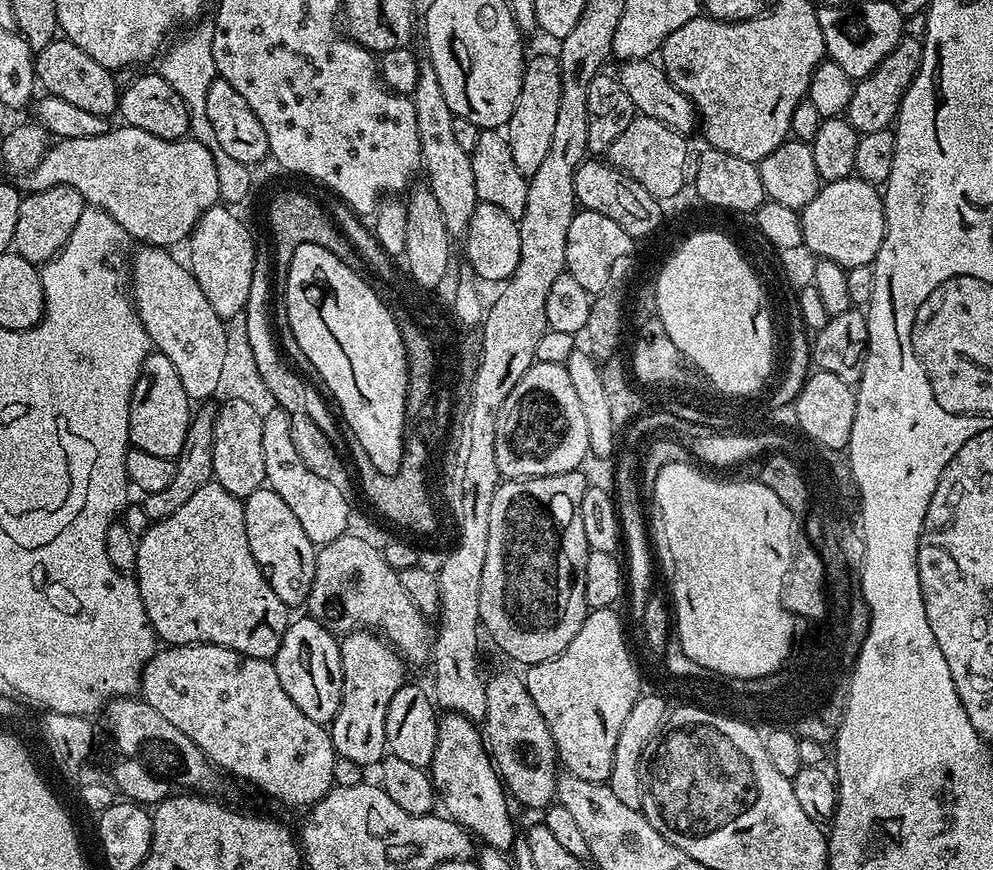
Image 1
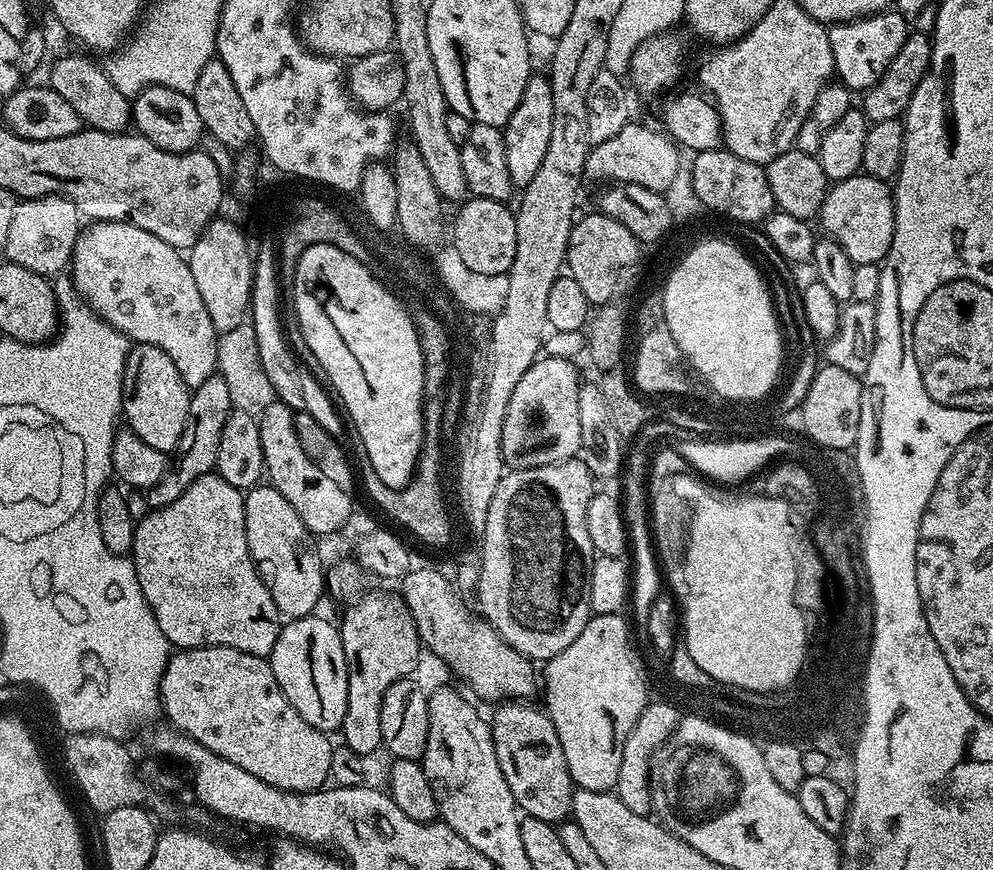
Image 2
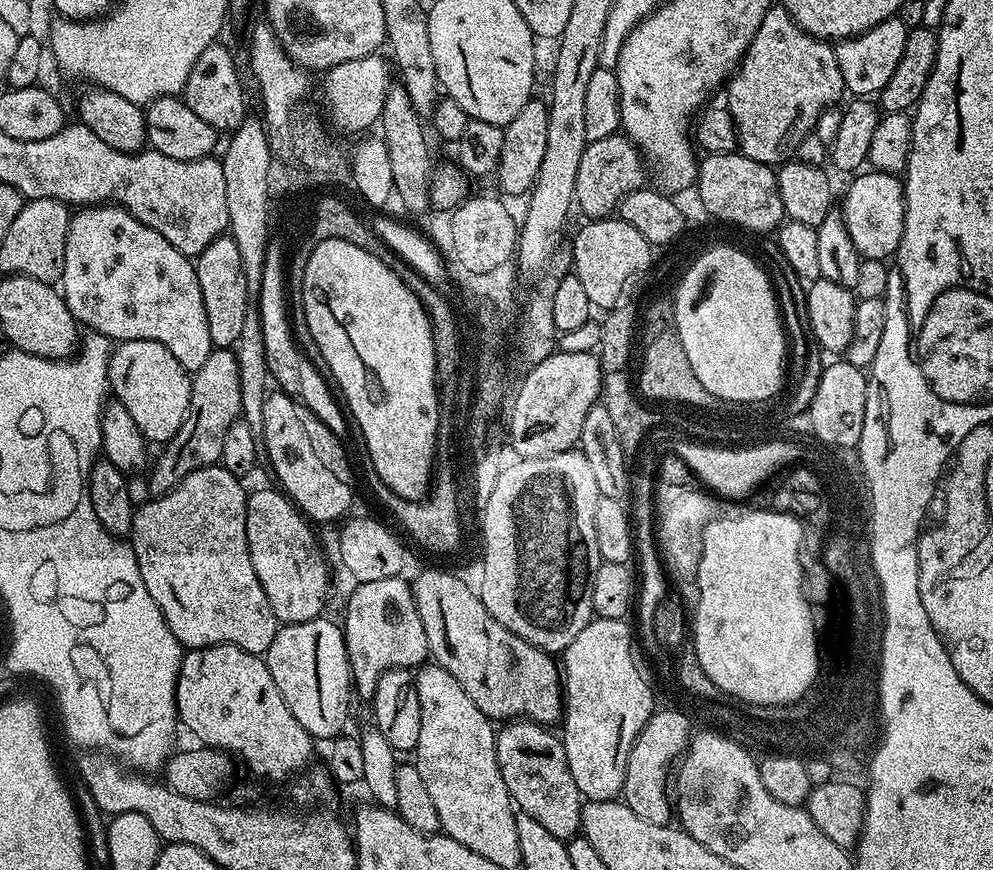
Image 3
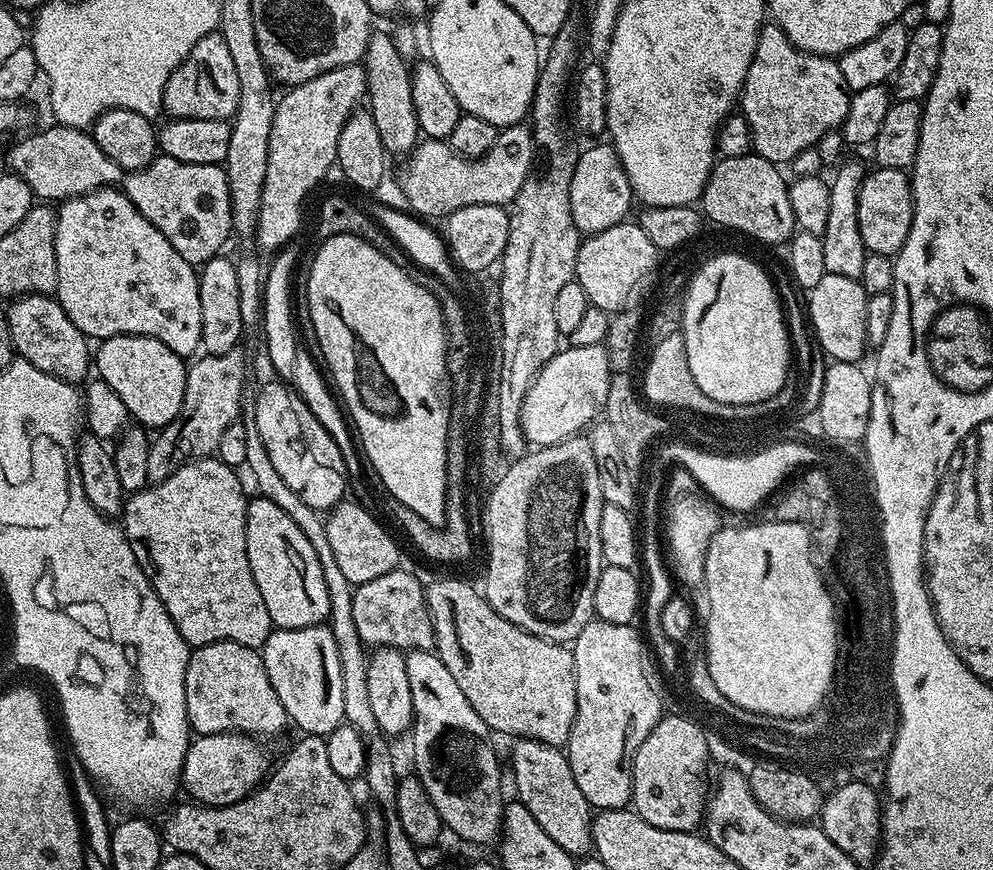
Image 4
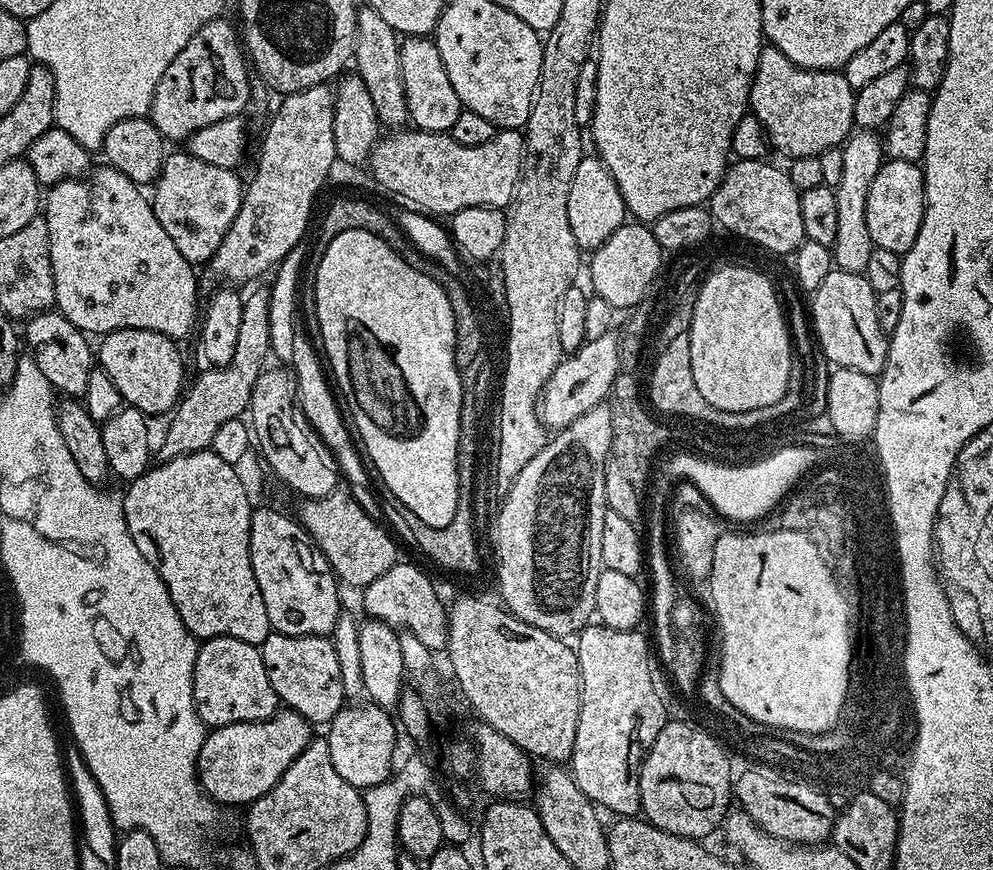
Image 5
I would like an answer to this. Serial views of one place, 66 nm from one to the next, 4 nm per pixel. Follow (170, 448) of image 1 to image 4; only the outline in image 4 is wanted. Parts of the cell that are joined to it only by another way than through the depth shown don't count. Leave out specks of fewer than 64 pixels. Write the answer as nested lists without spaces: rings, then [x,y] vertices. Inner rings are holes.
[[[112,336],[99,341],[94,352],[94,368],[99,379],[113,388],[122,398],[129,417],[148,430],[159,430],[177,419],[184,401],[188,370],[185,361],[170,346],[149,336]]]

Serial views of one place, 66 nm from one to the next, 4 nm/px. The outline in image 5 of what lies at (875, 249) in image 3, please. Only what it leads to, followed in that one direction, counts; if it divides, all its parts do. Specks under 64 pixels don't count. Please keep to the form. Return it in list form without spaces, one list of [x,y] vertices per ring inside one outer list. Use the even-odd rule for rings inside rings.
[[[885,159],[884,165],[874,174],[874,182],[870,182],[870,194],[866,196],[866,230],[870,230],[873,245],[882,250],[890,250],[903,257],[904,253],[914,246],[918,238],[918,230],[924,217],[924,169],[917,162]]]

